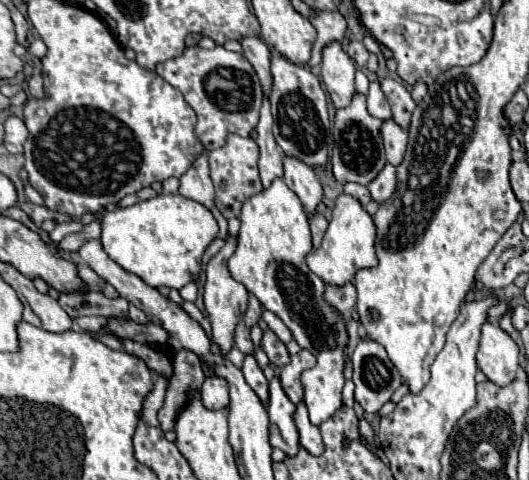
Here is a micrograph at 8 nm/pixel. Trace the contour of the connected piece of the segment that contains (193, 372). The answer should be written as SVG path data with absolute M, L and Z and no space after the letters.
M178 349L173 359L173 375L166 391L166 401L158 411L158 421L162 431L174 429L174 419L178 409L186 403L188 393L192 389L200 389L204 383L204 363L196 353L190 349Z

